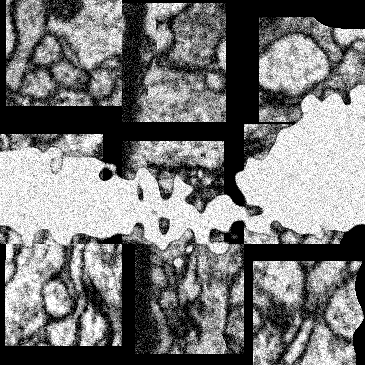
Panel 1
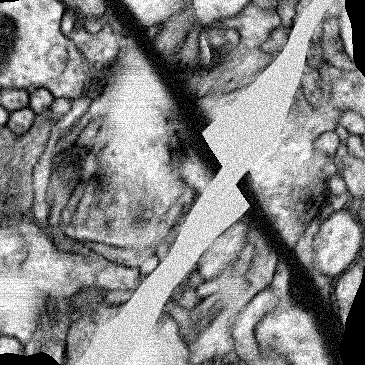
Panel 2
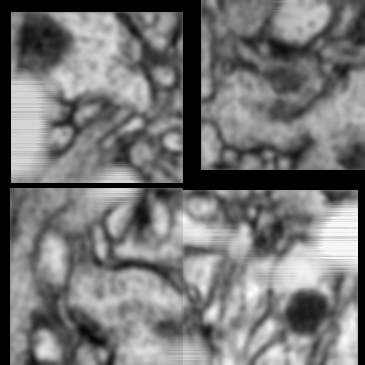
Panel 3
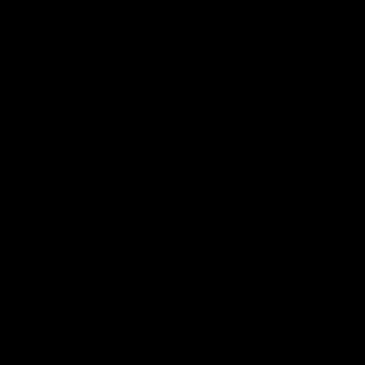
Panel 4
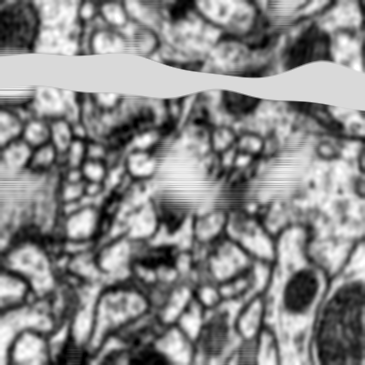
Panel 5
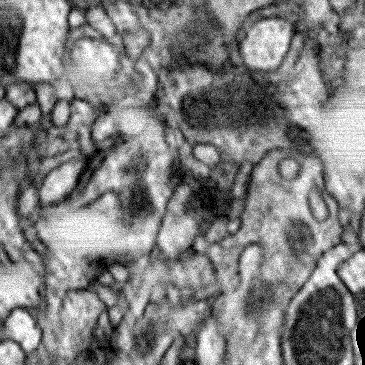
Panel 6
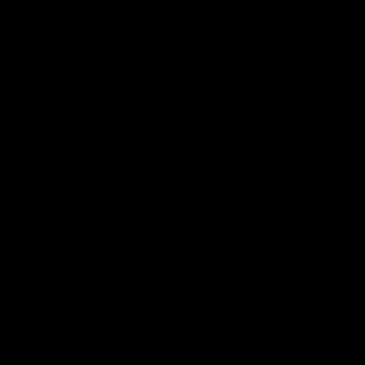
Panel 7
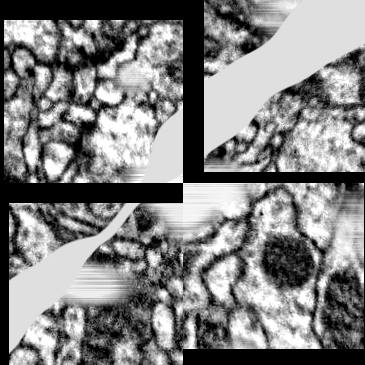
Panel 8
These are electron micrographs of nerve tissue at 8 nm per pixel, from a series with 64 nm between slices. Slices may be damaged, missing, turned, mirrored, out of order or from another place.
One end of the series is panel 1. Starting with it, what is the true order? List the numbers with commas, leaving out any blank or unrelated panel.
1, 3, 2, 8, 5, 6

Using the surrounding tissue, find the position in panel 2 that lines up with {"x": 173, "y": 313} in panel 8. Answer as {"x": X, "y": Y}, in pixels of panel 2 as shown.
{"x": 178, "y": 323}

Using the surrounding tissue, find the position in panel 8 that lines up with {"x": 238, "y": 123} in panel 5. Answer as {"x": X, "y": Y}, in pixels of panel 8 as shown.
{"x": 175, "y": 91}

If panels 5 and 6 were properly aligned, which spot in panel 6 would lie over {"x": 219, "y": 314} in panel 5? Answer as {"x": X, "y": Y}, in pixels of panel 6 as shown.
{"x": 159, "y": 308}

